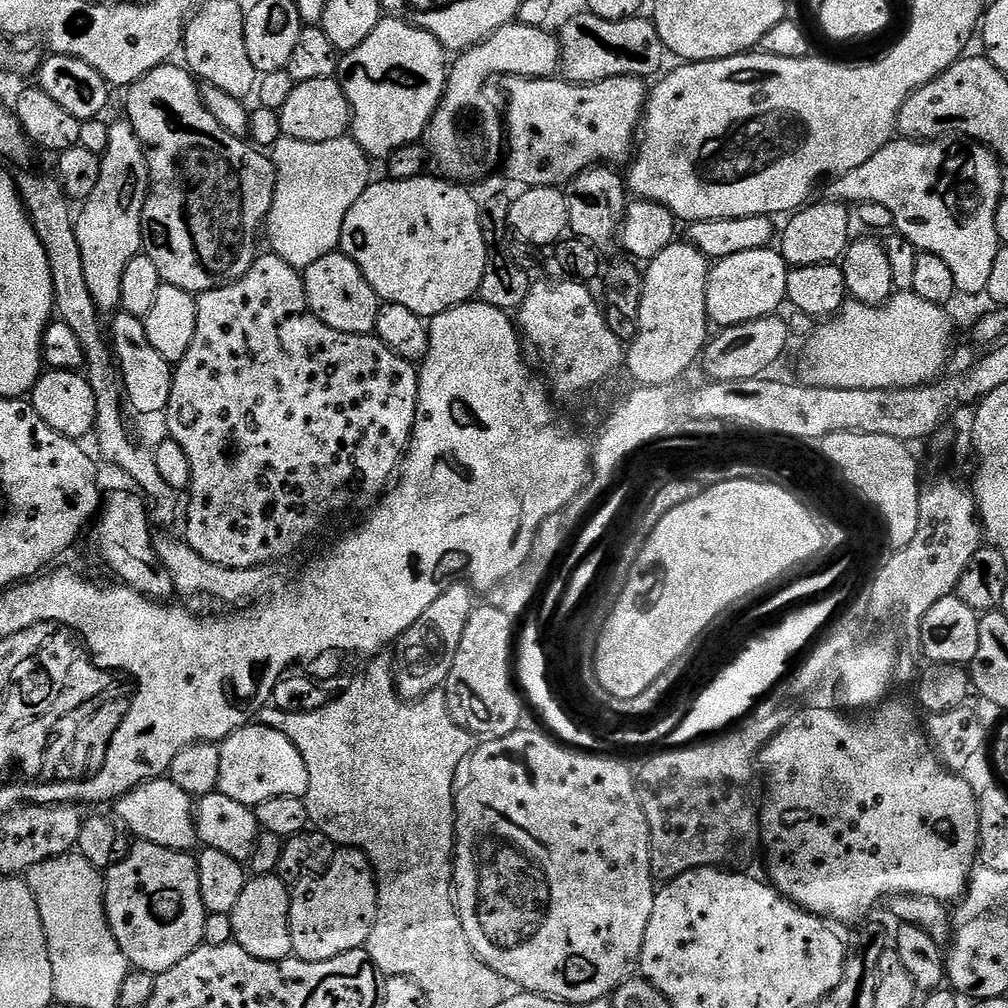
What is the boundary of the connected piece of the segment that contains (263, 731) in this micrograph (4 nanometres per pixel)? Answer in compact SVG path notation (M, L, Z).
M253 722L231 732L219 741L222 763L218 769L218 791L234 802L255 810L270 798L287 796L303 797L310 786L310 774L306 774L306 762L298 754L298 746L278 730Z

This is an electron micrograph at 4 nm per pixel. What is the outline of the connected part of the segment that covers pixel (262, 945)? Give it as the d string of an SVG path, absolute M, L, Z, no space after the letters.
M253 875L238 897L238 906L230 913L232 917L232 939L242 946L246 954L266 962L287 960L293 955L290 934L290 906L292 893L289 885L279 880L279 875Z

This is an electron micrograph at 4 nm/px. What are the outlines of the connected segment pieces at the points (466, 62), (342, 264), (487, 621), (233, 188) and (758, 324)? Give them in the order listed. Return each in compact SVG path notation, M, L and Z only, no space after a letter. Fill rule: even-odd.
M513 22L455 57L448 73L448 84L444 87L444 96L428 123L428 131L422 137L431 163L436 163L447 179L453 182L480 180L495 166L496 155L499 152L501 155L502 150L488 141L488 116L480 112L480 91L491 76L555 77L560 68L560 41L548 31L547 27L535 28Z
M343 251L318 258L318 262L303 269L302 275L308 308L323 324L346 334L366 336L375 333L382 301L370 282L366 282L362 270Z
M473 607L454 654L454 666L450 666L450 674L442 685L454 722L476 738L502 738L521 727L526 704L521 693L508 687L507 678L508 628L512 624L513 617L500 608Z
M169 62L150 70L141 80L136 80L127 89L128 112L126 118L134 126L134 134L138 134L140 144L144 147L144 157L148 159L148 201L144 207L144 246L143 251L158 266L158 274L161 281L170 286L178 286L182 290L193 294L209 292L215 288L225 288L228 284L235 284L250 270L258 255L256 249L256 235L261 235L265 227L268 211L272 205L272 199L276 193L276 167L272 164L271 155L265 154L261 149L253 146L247 139L226 134L222 126L218 126L218 118L206 110L206 106L200 97L201 85L197 77L188 71L187 67L179 63Z
M783 315L763 316L750 322L721 328L709 339L703 353L702 365L709 381L714 380L755 380L784 352L788 344L788 328Z

